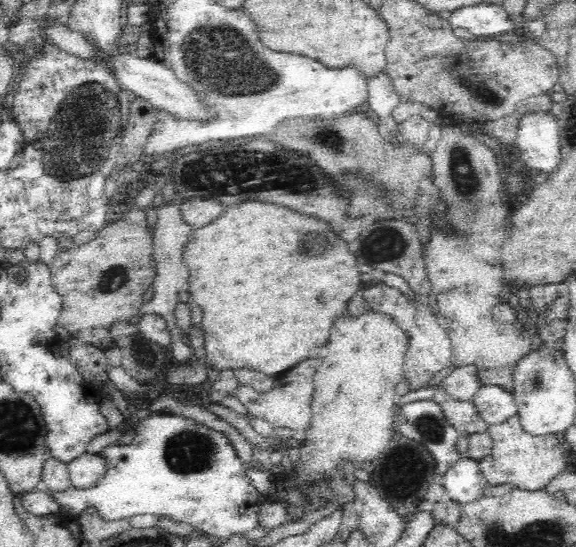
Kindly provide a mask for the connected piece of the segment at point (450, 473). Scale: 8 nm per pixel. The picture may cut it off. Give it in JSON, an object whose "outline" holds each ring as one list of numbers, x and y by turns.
{"outline":[[468,457,447,470,440,483,445,487,450,500,459,505,475,502,489,484,482,477,478,462]]}

